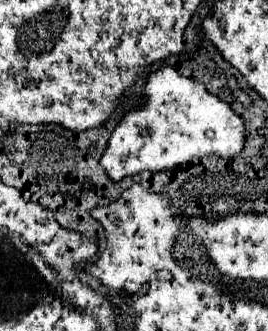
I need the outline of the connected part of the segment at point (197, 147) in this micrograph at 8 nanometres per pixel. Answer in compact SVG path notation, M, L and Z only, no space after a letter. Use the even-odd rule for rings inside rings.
M174 67L154 71L148 77L144 95L146 103L124 115L108 141L104 157L100 159L102 169L112 181L120 181L142 171L158 173L176 169L184 163L196 163L208 155L226 159L242 153L246 145L244 119L238 117L228 103L208 93L204 85L180 75Z

